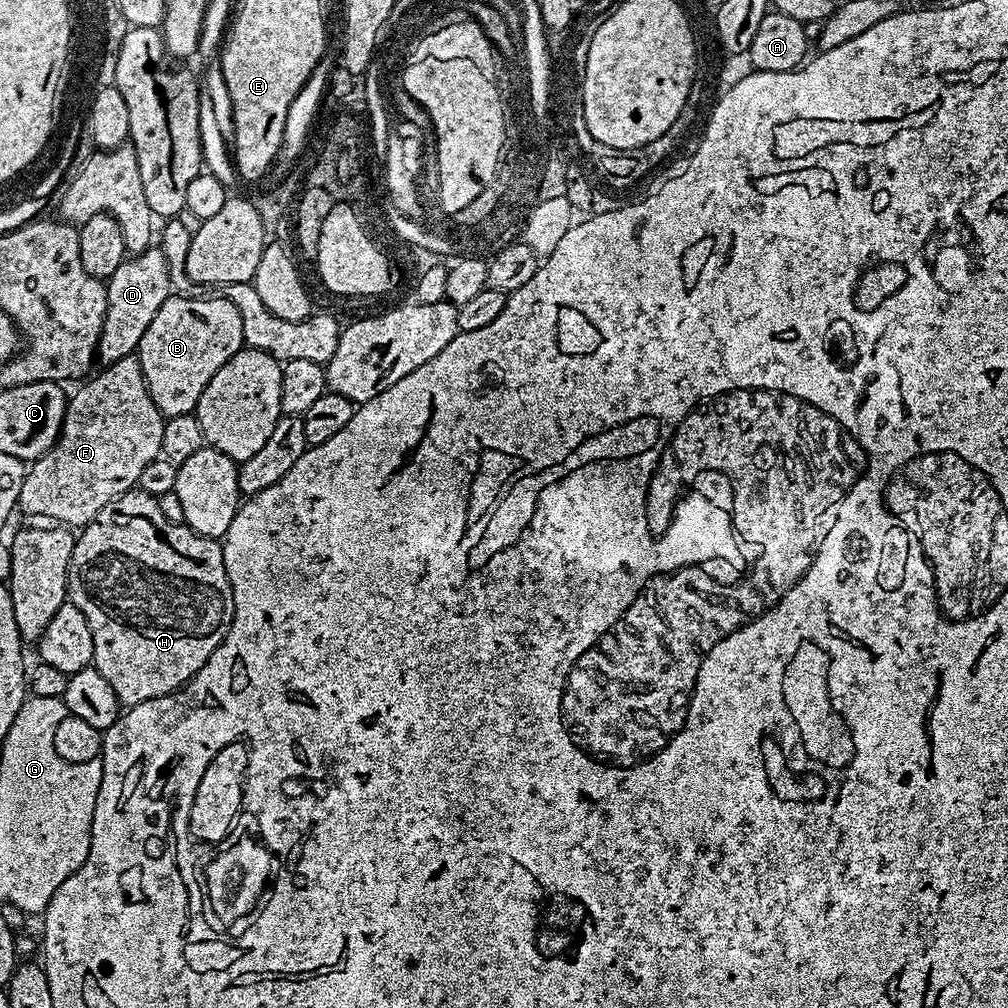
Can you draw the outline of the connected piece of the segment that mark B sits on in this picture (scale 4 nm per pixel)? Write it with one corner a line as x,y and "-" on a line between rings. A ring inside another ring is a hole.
173,294
166,302
162,302
162,310
154,314
154,322
146,326
146,334
142,334
142,342
138,349
142,374
146,378
146,386
150,390
150,398
154,398
154,406
166,418
195,413
198,398
202,398
202,390
206,390
206,382
218,374
218,370
241,348
245,347
242,334
242,314
238,314
238,306
224,299
219,294
213,294
209,300
200,296
184,296
188,294

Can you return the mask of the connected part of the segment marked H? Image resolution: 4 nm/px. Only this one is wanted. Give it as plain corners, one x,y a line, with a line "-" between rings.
133,490
131,492
123,492
118,498
114,498
110,502
106,502
106,506
102,506
102,510
98,510
98,514
94,514
94,518
88,524
85,524
83,528
79,529
76,536
76,545
72,551
72,557
70,558
70,566
68,567
68,600
74,606
78,606
78,610
82,610
82,614
86,614
86,622
90,626
90,634
94,638
94,654
92,655
91,667
98,670
98,674
102,674
102,678
106,678
106,682
110,682
111,689
114,690
114,694
120,700
121,705
125,709
137,708
142,702
150,702
150,698
166,698
174,691
183,689
184,685
191,681
192,677
199,673
201,667
210,658
210,654
214,654
214,650
224,641
224,636
228,633
228,627
232,621
232,587
228,581
228,575
226,574
226,566
224,565
224,546
220,540
215,540
209,536
203,536
198,534
189,526
181,522
179,519
171,520
166,513
160,509
161,501
155,496
146,494
139,490

